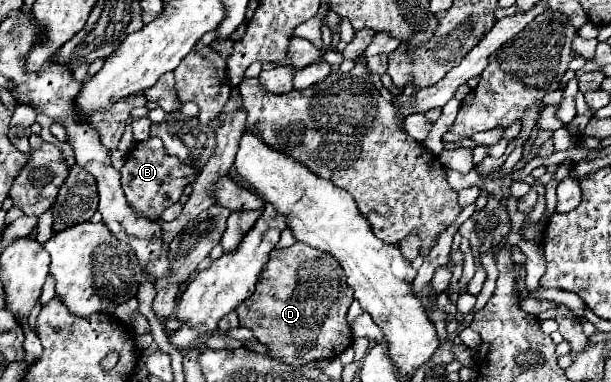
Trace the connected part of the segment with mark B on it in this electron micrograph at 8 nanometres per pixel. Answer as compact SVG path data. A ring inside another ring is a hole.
M151 137L147 141L135 143L129 151L127 161L121 167L121 187L137 215L143 215L151 221L159 221L161 213L179 201L183 189L193 183L197 175L199 171L193 171L193 167L185 167L185 163L181 163L177 157L165 155L161 139Z

